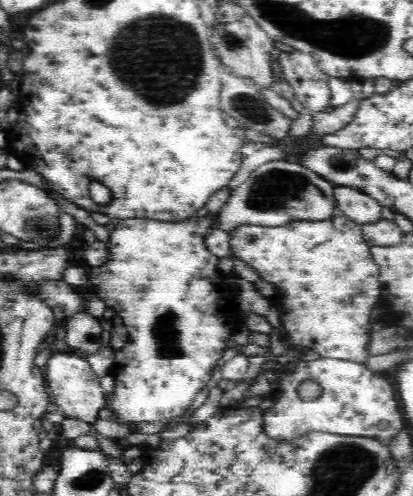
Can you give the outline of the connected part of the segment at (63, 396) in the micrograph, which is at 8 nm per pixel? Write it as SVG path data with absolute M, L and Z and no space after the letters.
M55 351L44 371L50 402L58 405L65 417L93 424L100 419L100 409L109 407L108 394L101 386L101 379L92 371L86 359L69 351Z

